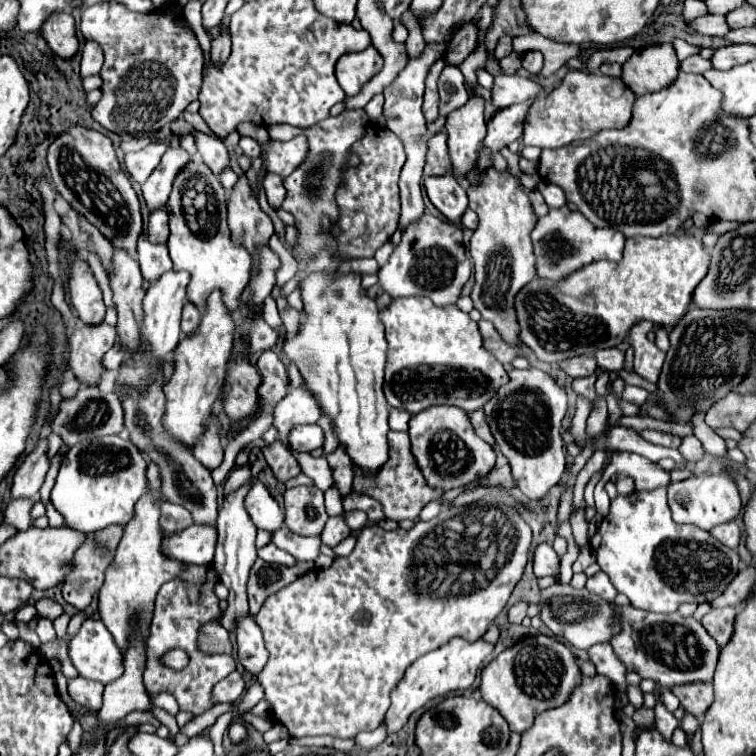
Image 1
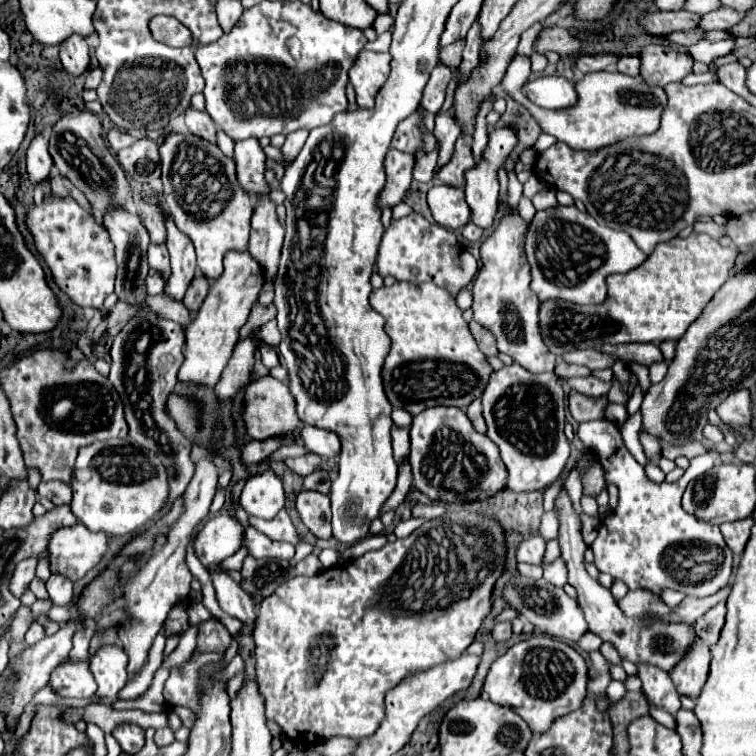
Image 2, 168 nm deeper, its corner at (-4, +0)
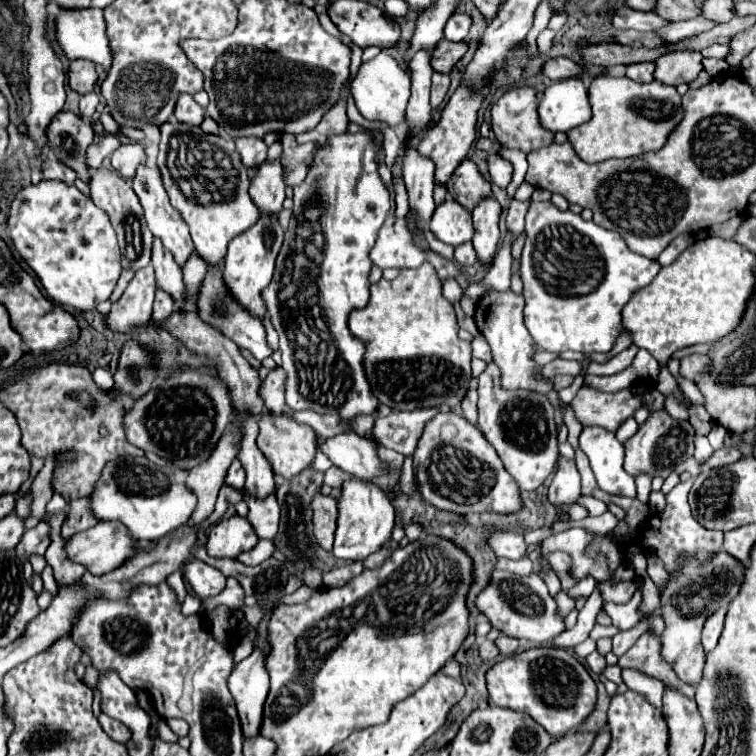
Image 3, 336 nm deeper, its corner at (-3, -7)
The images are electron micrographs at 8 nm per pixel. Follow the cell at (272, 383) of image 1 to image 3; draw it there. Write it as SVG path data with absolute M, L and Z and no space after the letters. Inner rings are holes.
M222 263L218 267L208 267L208 275L202 283L202 289L200 289L200 297L198 297L198 303L196 303L196 309L200 313L200 317L204 321L208 321L210 325L218 327L226 337L230 337L238 347L244 347L248 349L258 361L264 361L266 357L272 355L272 349L266 341L266 331L264 331L264 325L260 319L254 319L250 317L238 303L234 303L232 295L228 293L224 281L222 281Z

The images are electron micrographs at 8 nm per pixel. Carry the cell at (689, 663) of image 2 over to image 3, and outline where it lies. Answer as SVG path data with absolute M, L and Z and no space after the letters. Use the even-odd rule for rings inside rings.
M720 551L716 553L710 563L698 565L690 563L682 569L678 577L672 577L668 587L662 591L662 607L660 613L664 615L666 629L662 633L662 657L666 663L674 667L674 673L684 683L696 687L702 679L702 667L706 663L704 649L700 645L700 631L704 627L704 621L720 607L720 601L728 593L738 593L742 583L744 565L738 563L728 553Z

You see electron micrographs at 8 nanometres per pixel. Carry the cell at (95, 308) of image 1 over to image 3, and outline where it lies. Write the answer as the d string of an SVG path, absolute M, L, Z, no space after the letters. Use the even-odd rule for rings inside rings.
M40 181L38 185L24 187L10 205L8 231L22 259L34 269L46 293L56 303L74 307L78 311L92 311L98 303L110 299L122 271L116 233L108 221L108 215L88 197L84 197L74 185L60 181Z

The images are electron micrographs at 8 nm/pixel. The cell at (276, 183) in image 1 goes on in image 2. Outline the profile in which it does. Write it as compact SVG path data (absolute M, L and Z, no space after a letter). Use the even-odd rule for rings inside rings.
M291 132L291 136L287 136L287 140L285 140L283 148L281 148L287 160L293 160L301 152L307 136L309 136L309 132Z

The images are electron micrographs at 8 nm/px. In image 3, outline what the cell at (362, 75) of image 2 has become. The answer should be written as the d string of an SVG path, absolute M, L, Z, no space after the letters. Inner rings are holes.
M380 53L360 65L358 75L352 81L352 97L362 117L366 117L368 121L382 121L390 127L396 127L404 121L406 103L410 97L410 75L396 63L396 59Z

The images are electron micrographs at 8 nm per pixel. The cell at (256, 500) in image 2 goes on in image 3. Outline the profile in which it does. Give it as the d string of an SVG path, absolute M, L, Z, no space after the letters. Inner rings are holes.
M248 417L242 423L242 431L244 437L240 441L238 459L246 469L244 493L254 495L256 499L266 499L266 495L274 495L274 471L270 471L270 461L256 447L256 417Z

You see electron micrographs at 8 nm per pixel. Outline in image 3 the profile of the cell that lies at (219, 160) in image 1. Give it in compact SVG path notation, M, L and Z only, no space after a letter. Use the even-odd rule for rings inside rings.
M180 95L176 109L174 109L174 115L182 123L190 123L194 127L200 127L206 117L206 111L192 99L192 95Z

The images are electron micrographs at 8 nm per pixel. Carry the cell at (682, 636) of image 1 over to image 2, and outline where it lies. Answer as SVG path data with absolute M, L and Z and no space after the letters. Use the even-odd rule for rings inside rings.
M561 488L561 492L555 498L555 512L559 518L559 538L557 540L559 540L559 548L561 548L561 558L565 560L565 566L567 566L567 582L577 590L577 604L583 610L589 630L593 634L597 634L601 640L611 642L617 648L617 652L621 654L621 658L631 660L633 664L637 664L637 662L655 664L669 672L679 662L679 656L683 656L683 652L687 652L687 648L691 646L691 640L697 638L695 632L687 624L653 624L653 626L645 628L643 620L647 620L647 616L639 616L639 618L623 616L613 594L607 588L603 588L601 584L597 584L585 570L583 554L587 550L587 544L583 542L583 536L581 536L581 520L575 514L573 502L565 488Z

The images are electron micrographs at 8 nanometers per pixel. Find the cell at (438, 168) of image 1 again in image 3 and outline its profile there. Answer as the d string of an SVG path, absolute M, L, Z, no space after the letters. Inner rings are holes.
M464 159L458 165L458 169L448 179L446 189L468 211L472 211L482 197L488 197L492 193L490 183L482 177L480 169L472 159Z

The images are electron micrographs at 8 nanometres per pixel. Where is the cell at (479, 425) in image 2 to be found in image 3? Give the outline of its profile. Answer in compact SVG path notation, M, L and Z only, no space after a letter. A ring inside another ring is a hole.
M472 387L470 391L468 391L468 395L466 395L466 399L462 401L462 405L460 405L460 409L462 409L462 415L472 423L472 425L476 425L476 417L478 417L478 393L476 393L476 387Z

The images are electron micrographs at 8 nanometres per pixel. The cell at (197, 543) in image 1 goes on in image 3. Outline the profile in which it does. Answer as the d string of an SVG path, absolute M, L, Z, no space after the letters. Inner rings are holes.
M230 517L218 521L210 533L206 551L210 557L238 557L244 551L250 551L258 543L254 529L244 517Z

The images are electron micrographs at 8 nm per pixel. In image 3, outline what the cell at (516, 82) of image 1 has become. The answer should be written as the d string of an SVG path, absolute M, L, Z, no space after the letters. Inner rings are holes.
M564 79L546 87L538 99L538 115L542 127L550 133L566 133L586 123L592 113L584 83L580 79Z

